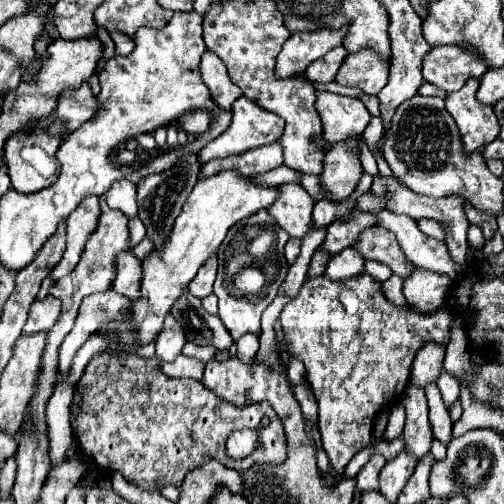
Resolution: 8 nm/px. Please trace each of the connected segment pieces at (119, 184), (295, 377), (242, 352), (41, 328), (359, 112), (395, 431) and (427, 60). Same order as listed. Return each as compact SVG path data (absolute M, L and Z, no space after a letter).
M117 180L105 194L105 202L109 208L121 210L127 216L137 216L137 200L135 200L135 184L129 180Z
M293 356L290 357L287 364L287 377L292 385L305 382L305 368L303 368L303 363Z
M243 336L243 340L239 340L237 344L237 358L241 362L253 364L257 350L259 350L259 336Z
M47 296L45 300L35 300L29 310L29 320L23 328L23 336L31 336L37 332L47 332L55 326L55 320L59 318L61 304L59 298Z
M317 92L317 112L323 120L323 138L329 146L361 136L371 120L361 100L331 92Z
M402 403L394 406L390 410L390 417L387 424L387 432L385 440L393 440L401 435L405 424L405 410Z
M431 48L423 58L423 80L445 92L459 90L469 78L481 78L485 72L487 68L483 68L471 52L463 52L463 48Z

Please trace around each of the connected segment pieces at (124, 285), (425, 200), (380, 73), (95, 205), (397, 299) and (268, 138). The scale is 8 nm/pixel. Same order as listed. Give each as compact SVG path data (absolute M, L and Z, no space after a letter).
M121 252L117 256L117 278L113 282L113 290L129 300L137 300L141 296L141 276L141 262L131 252Z
M377 176L373 180L373 186L371 190L379 196L385 198L385 192L389 192L389 198L387 198L387 208L391 212L399 212L399 214L407 214L411 216L413 220L419 220L419 218L431 218L431 220L437 220L439 224L443 224L445 232L449 236L445 236L445 244L447 244L447 250L451 254L451 258L455 258L459 264L465 264L465 258L467 258L467 226L469 226L469 220L465 218L465 212L463 212L463 198L431 198L431 196L421 196L421 194L415 194L411 192L409 188L401 186L401 184L395 184L395 180L389 180L389 178L383 178L383 176Z
M365 48L345 58L345 64L335 76L335 82L343 86L355 86L361 88L365 94L377 96L379 90L387 84L387 76L389 64L377 52Z
M87 196L79 204L79 208L67 218L67 248L65 248L63 260L53 268L51 278L59 280L77 266L89 236L95 232L99 216L101 216L99 196Z
M391 276L383 286L381 286L381 290L383 290L383 294L387 294L387 298L389 298L389 302L391 304L399 304L399 306L405 306L407 304L407 300L405 300L405 296L403 296L403 280L399 280L399 276Z
M239 96L239 100L235 100L235 104L233 104L233 122L231 122L231 126L217 140L207 144L199 152L199 156L203 156L203 162L207 162L215 156L241 154L241 152L247 152L247 150L263 146L263 144L273 144L273 142L279 140L279 136L283 136L283 128L285 128L283 118L275 116L273 112L267 112L265 108L261 108L255 102L247 100L245 96Z

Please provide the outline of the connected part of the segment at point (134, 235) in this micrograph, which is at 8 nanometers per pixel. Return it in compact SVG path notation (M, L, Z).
M129 218L129 232L131 232L131 248L133 248L145 238L143 222L139 218Z

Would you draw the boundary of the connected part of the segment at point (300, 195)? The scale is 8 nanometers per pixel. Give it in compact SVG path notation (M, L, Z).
M283 184L279 190L281 196L269 212L291 238L303 238L313 226L315 200L299 184Z

